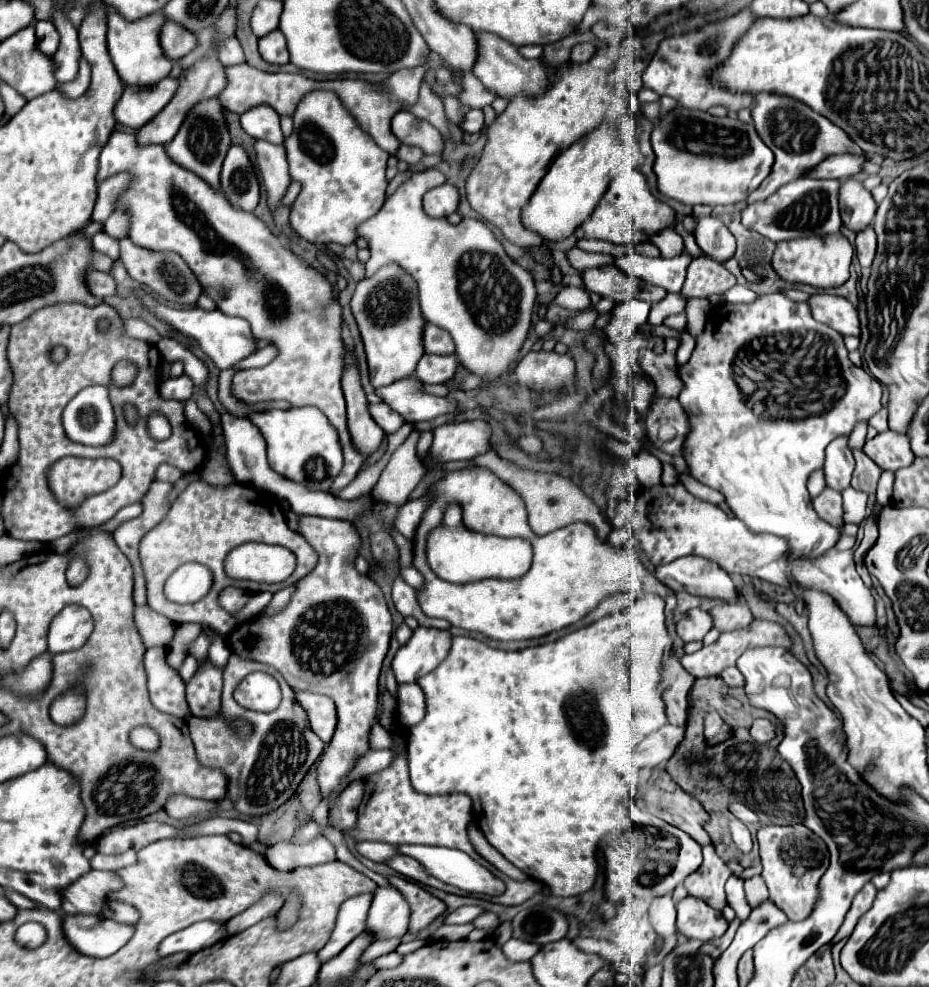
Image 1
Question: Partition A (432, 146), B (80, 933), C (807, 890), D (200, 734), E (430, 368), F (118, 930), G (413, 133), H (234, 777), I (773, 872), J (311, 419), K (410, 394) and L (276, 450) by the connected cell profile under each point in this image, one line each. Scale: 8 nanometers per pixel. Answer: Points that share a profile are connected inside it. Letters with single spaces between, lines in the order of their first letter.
A G
B F
C I
D H
E
J L
K

